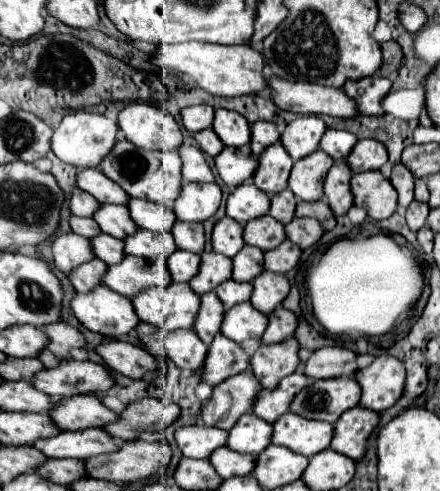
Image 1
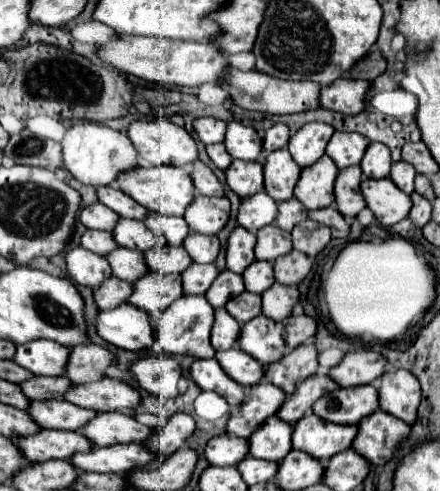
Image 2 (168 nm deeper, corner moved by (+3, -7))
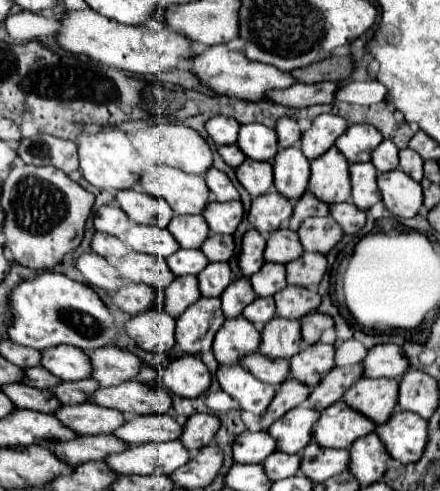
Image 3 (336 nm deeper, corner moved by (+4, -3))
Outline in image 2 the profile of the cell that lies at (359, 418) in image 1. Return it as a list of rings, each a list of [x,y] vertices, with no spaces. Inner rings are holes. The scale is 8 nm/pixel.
[[[374,411],[358,423],[358,435],[352,441],[352,449],[368,463],[384,465],[408,431],[410,425],[400,419],[384,411]]]

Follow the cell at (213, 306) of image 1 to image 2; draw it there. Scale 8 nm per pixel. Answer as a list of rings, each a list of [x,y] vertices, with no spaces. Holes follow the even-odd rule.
[[[222,307],[214,309],[214,325],[212,325],[212,333],[210,333],[210,343],[216,351],[224,351],[230,349],[240,333],[240,323],[226,313]]]

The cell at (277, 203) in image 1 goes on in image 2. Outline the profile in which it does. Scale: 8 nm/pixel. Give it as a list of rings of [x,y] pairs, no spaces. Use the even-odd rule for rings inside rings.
[[[288,199],[278,203],[278,215],[274,219],[274,225],[278,225],[284,231],[292,231],[296,223],[306,219],[306,207],[298,199]]]

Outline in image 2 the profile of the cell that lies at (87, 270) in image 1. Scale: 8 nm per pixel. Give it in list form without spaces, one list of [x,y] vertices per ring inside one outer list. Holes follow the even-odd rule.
[[[108,277],[104,279],[96,289],[94,289],[94,303],[98,305],[98,309],[110,309],[116,307],[120,303],[126,301],[126,297],[130,295],[132,287],[128,281],[122,281],[118,277]]]

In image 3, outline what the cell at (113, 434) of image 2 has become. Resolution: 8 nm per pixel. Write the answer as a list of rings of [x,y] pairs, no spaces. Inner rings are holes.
[[[139,415],[121,425],[115,435],[129,445],[175,441],[183,433],[183,425],[171,415]]]

